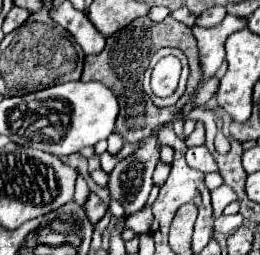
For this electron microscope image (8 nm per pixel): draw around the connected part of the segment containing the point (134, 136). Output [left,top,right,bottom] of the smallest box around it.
[82,16,218,142]

